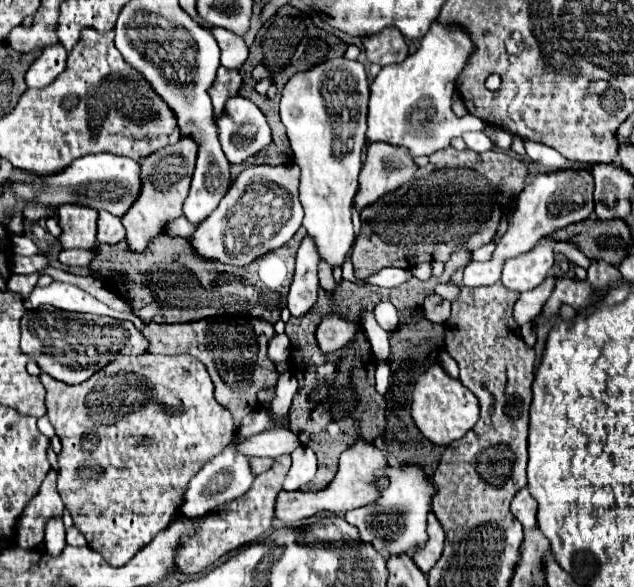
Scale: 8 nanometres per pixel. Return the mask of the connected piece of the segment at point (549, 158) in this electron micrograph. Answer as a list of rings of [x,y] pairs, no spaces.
[[[524,140],[524,148],[526,148],[526,154],[528,154],[530,160],[534,160],[534,162],[546,166],[546,168],[554,168],[554,170],[562,170],[562,168],[592,168],[590,164],[570,162],[560,152],[548,148],[544,144],[532,142],[532,140]]]

